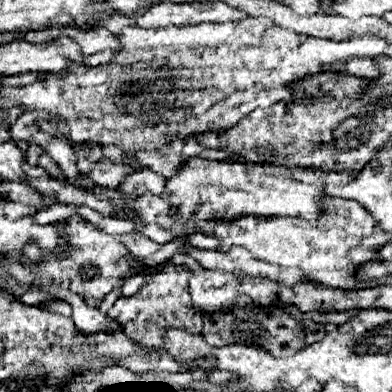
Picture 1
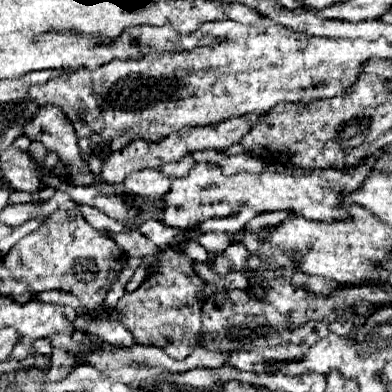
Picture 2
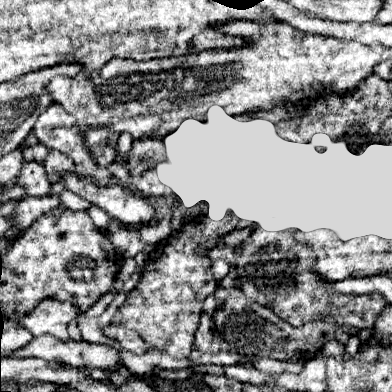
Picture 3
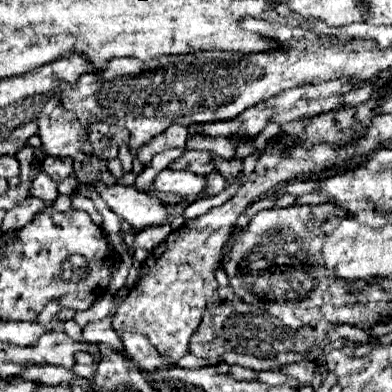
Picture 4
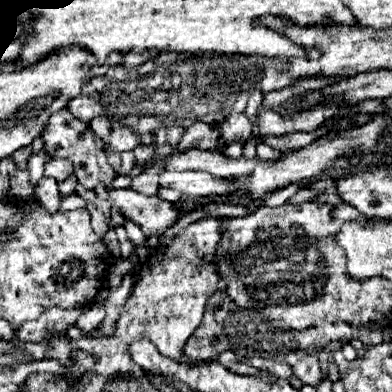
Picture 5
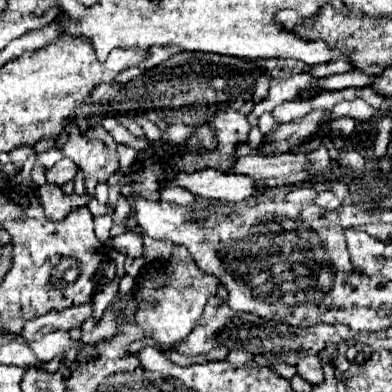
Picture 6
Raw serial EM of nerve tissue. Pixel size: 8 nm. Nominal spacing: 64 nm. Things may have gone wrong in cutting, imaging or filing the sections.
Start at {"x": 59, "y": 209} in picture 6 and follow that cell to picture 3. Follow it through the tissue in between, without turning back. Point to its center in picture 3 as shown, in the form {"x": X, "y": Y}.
{"x": 32, "y": 177}

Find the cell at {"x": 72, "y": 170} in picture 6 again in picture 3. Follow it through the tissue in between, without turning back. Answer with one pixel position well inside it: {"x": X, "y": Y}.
{"x": 56, "y": 163}

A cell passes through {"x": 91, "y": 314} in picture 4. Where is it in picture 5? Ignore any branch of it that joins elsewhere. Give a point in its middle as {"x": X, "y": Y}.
{"x": 92, "y": 317}

